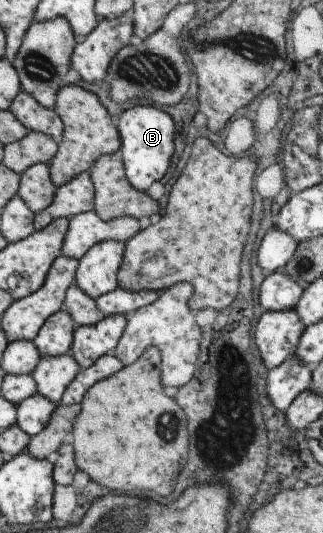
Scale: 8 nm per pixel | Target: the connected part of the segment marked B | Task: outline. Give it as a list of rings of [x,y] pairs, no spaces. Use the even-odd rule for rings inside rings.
[[[135,105],[121,113],[116,128],[120,136],[119,152],[126,179],[133,188],[146,192],[169,166],[174,143],[173,119],[155,105]]]

